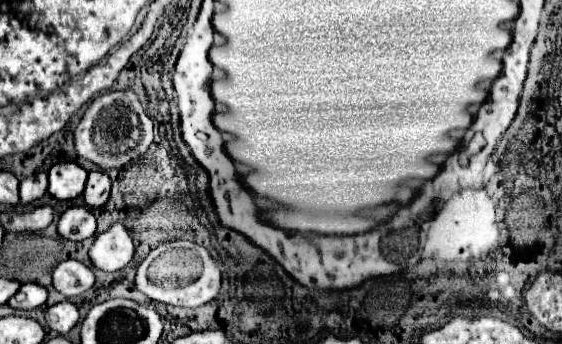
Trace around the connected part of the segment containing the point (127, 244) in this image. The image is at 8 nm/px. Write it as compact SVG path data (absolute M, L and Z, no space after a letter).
M116 221L108 231L96 235L90 249L94 267L102 271L120 271L134 257L134 241L122 221Z

